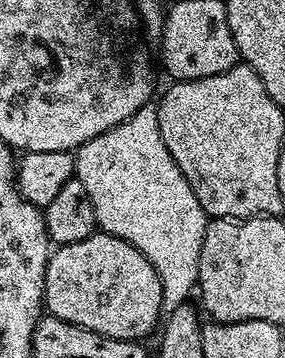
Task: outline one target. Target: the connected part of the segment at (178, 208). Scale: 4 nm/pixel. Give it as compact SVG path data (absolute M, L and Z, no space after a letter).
M151 103L142 105L117 127L80 145L74 158L75 177L85 186L85 191L89 191L89 199L93 199L96 226L102 232L125 239L125 243L137 247L137 251L153 263L168 306L184 304L190 298L187 296L196 292L199 283L201 243L205 239L209 218L197 195L193 195L193 187L189 187L181 167L173 163L173 155L169 155L165 139L161 139L158 108Z

